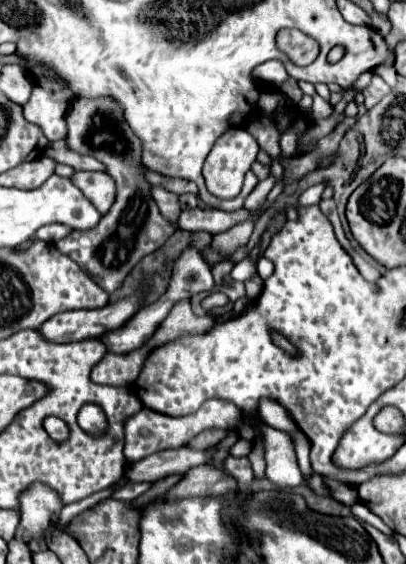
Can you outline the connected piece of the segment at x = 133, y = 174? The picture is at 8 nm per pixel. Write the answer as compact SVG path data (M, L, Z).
M78 97L68 111L68 149L80 155L92 155L98 159L108 175L116 181L116 201L106 215L102 215L96 229L72 231L68 237L56 243L58 251L68 255L88 273L98 287L112 295L136 263L148 253L160 249L164 241L176 231L166 219L162 219L158 205L152 197L152 185L146 181L146 167L142 163L142 141L130 129L124 119L124 111L114 97Z

